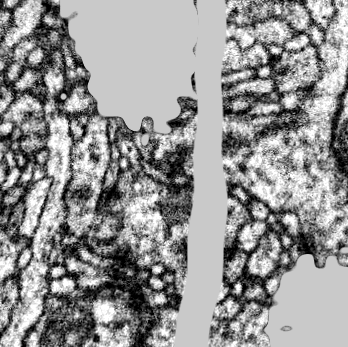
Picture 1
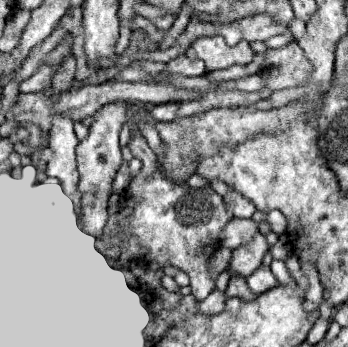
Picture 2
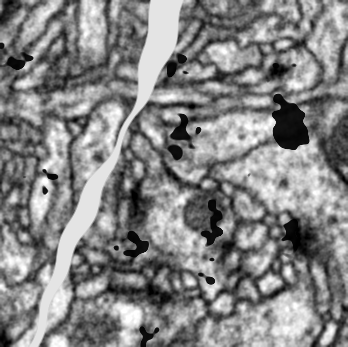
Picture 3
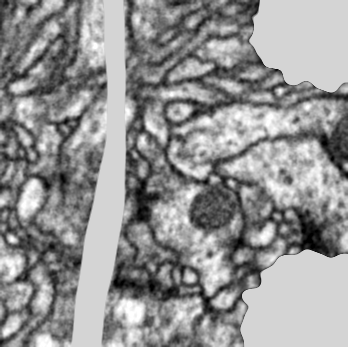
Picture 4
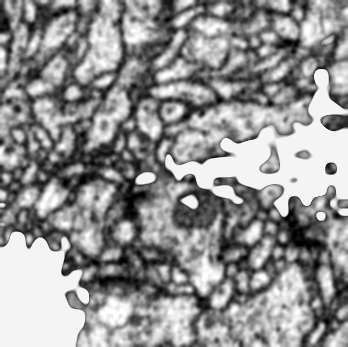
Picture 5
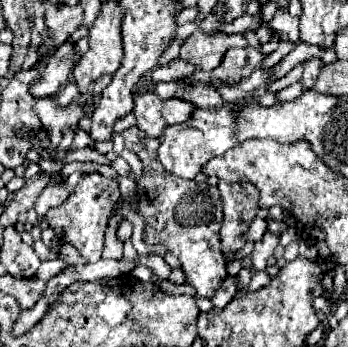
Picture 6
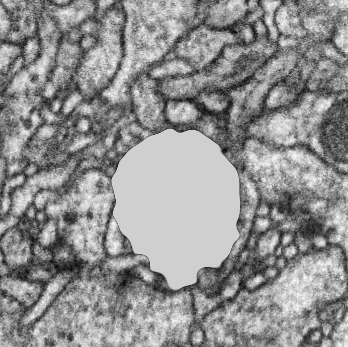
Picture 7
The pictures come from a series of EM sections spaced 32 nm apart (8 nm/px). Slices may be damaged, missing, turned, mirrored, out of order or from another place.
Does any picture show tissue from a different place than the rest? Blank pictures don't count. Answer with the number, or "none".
none

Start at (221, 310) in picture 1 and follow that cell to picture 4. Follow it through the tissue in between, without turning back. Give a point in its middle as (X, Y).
(227, 298)

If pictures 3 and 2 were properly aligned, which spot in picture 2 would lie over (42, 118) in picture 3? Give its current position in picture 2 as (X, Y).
(51, 121)

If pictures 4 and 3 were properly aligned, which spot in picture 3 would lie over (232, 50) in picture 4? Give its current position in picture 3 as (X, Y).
(232, 54)

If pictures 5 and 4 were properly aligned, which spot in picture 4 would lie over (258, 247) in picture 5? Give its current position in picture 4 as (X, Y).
(274, 247)

